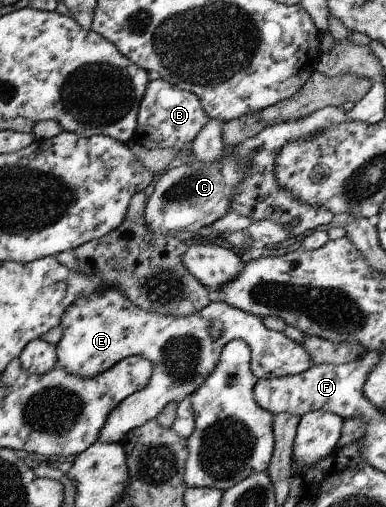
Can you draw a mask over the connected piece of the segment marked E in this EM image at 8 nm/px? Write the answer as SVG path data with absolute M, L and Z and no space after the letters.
M109 287L104 292L99 292L98 289L96 294L77 298L64 311L59 325L63 330L63 335L55 344L57 356L55 368L63 368L69 374L80 378L94 379L95 376L129 356L141 356L152 363L152 374L147 385L120 401L117 407L108 413L104 427L99 432L99 442L122 443L128 431L145 425L149 420L156 419L168 403L179 403L201 386L218 364L222 347L232 339L242 339L249 345L252 359L251 369L257 379L294 376L307 371L312 366L312 361L305 348L295 343L283 332L267 329L261 320L261 317L244 312L221 300L211 300L207 307L201 308L190 316L164 316L138 308L117 288Z

